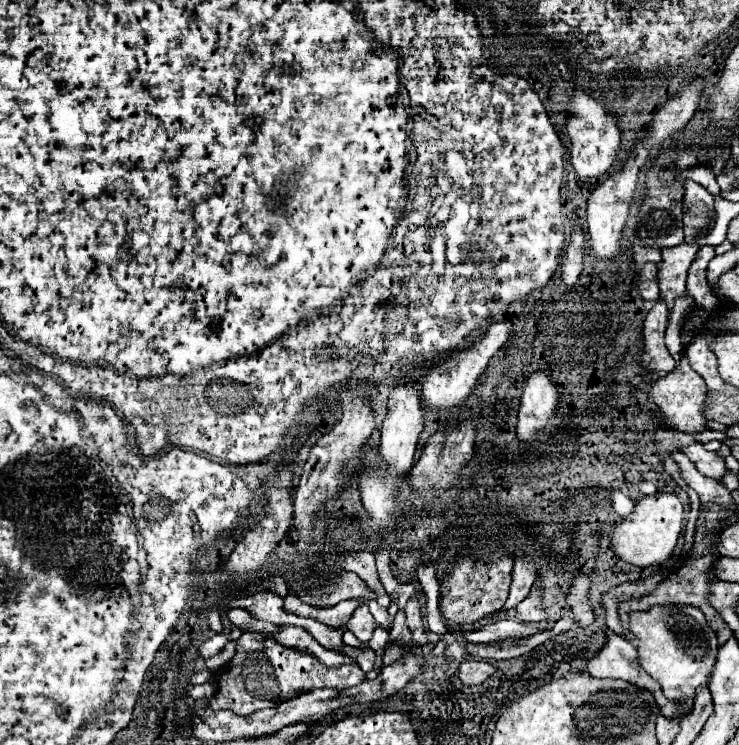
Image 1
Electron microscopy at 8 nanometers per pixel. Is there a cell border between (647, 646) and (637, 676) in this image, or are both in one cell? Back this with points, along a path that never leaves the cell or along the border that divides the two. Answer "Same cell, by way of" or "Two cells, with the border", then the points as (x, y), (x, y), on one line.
Two cells, with the border (634, 641), (638, 664), (660, 684), (664, 696), (668, 700), (677, 701)

